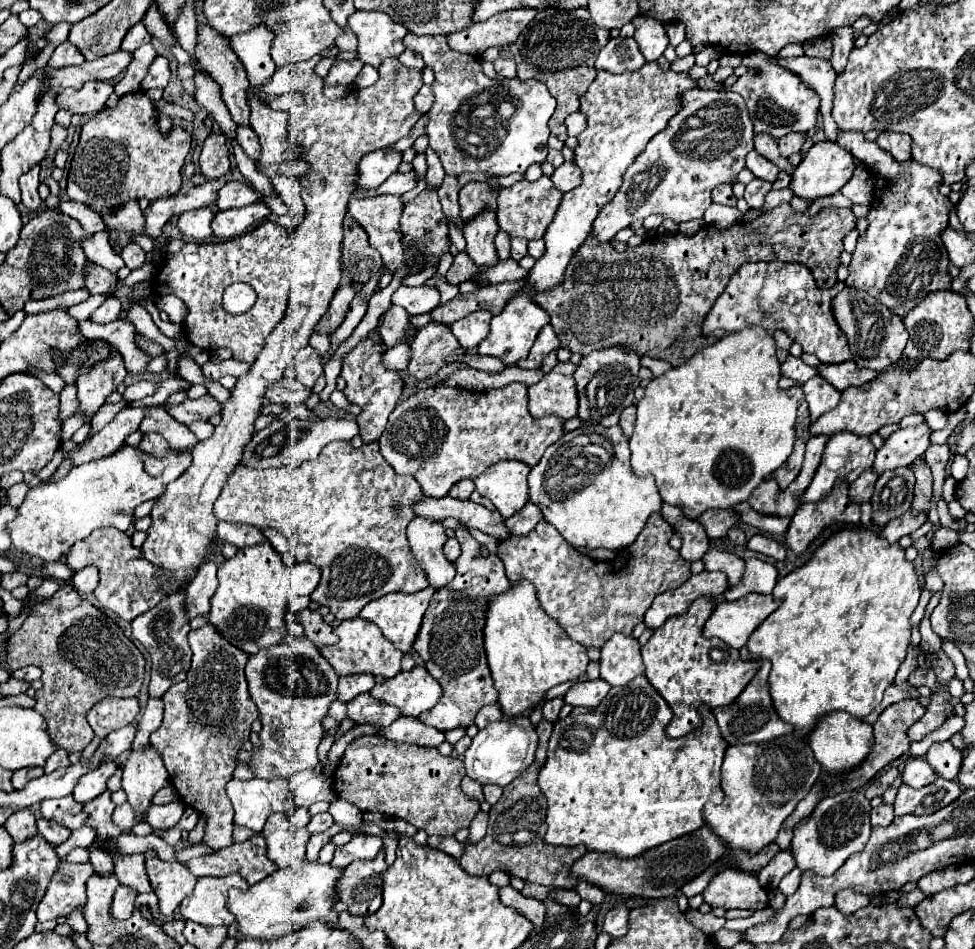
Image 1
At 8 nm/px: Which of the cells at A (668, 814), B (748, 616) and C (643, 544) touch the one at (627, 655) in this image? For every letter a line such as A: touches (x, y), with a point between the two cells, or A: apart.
A: touches (628, 682)
B: apart
C: touches (615, 634)

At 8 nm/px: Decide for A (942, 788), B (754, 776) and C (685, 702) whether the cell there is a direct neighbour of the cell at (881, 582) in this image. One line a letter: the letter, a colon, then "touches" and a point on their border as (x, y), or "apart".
A: apart
B: touches (798, 737)
C: touches (755, 660)

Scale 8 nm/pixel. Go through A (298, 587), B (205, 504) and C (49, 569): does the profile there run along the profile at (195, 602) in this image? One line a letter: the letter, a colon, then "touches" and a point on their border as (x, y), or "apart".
A: apart
B: touches (198, 567)
C: apart

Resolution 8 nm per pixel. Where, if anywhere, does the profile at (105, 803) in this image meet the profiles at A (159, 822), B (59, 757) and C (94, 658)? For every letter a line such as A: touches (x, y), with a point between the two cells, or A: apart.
A: apart
B: apart
C: apart

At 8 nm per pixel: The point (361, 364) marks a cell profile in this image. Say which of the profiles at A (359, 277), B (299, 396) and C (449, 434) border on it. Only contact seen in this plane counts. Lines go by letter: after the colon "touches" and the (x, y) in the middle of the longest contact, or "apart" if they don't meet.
A: apart
B: apart
C: touches (387, 420)

